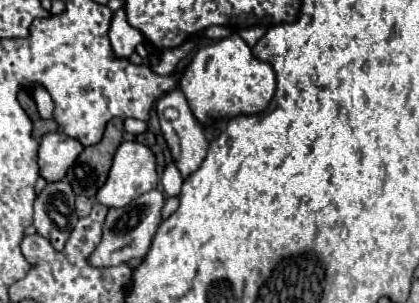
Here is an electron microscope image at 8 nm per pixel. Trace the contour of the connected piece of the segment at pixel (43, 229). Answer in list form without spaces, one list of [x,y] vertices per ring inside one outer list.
[[[66,181],[48,183],[34,201],[36,233],[48,239],[56,251],[62,251],[76,223],[78,215],[70,185]]]

